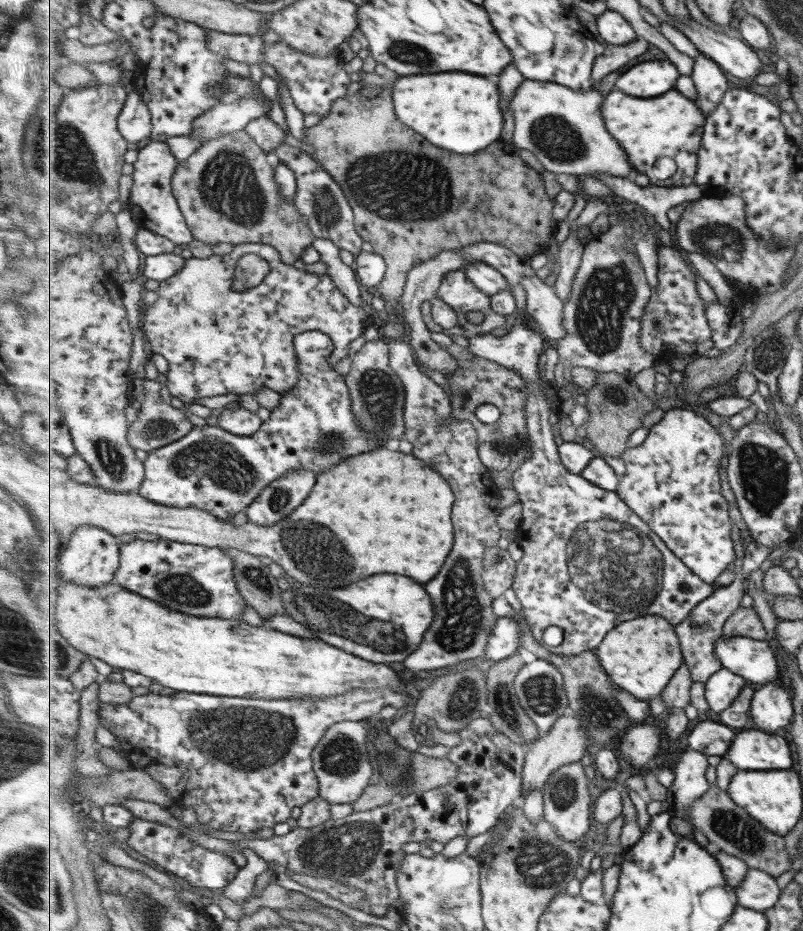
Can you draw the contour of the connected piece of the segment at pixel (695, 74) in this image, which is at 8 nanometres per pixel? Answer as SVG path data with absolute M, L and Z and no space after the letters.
M700 53L695 60L691 74L698 90L695 101L707 117L719 106L723 95L730 89L729 78L712 58Z

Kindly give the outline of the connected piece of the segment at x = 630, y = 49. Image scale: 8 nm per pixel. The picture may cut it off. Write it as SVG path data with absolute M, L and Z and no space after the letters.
M639 38L637 41L625 45L607 43L601 48L596 58L592 78L594 80L601 80L601 78L609 76L611 72L619 70L621 66L625 66L633 58L645 54L647 50L649 50L649 41L643 38Z

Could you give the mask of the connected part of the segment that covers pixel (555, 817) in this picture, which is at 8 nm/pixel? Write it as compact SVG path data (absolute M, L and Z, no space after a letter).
M573 762L555 770L545 783L544 818L558 831L565 840L573 841L586 839L591 823L591 783L586 775L586 766L581 762Z

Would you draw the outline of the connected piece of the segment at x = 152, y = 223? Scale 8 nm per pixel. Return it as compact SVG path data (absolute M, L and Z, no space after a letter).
M149 140L143 143L138 149L137 160L133 164L133 185L128 209L140 228L165 236L177 245L190 246L195 239L180 210L172 187L172 180L179 165L180 162L173 156L171 146L167 142Z

